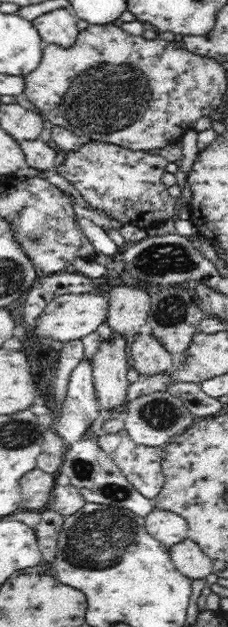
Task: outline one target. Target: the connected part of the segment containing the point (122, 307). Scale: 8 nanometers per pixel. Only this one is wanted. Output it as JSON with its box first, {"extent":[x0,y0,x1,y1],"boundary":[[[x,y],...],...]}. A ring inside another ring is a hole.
{"extent":[107,286,151,343],"boundary":[[[117,286],[107,295],[109,306],[107,322],[115,336],[130,343],[146,324],[151,305],[150,295],[141,287]]]}

